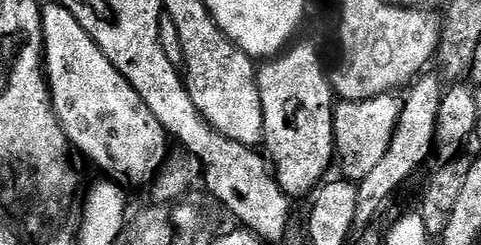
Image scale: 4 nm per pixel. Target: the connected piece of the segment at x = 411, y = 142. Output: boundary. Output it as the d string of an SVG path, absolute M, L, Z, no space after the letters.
M425 73L407 88L402 102L404 108L398 117L398 125L394 129L394 137L390 141L390 149L386 149L386 157L374 168L374 173L358 180L357 186L357 217L355 226L368 229L373 226L372 218L388 203L388 198L434 155L436 141L436 122L438 109L444 100L446 87L441 76L434 73Z

